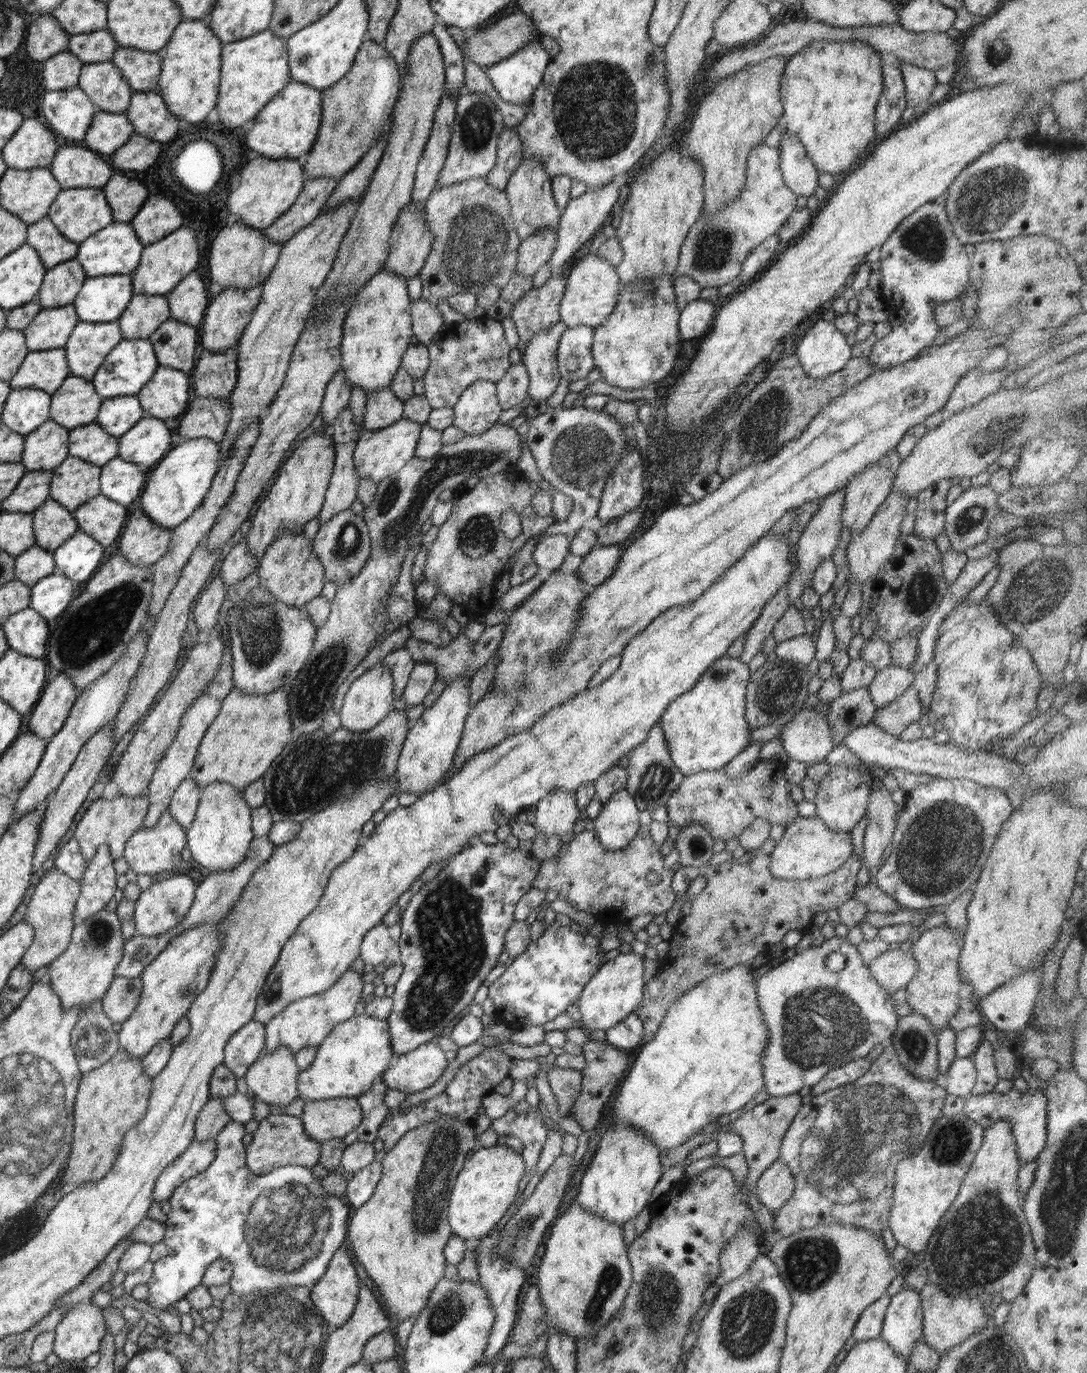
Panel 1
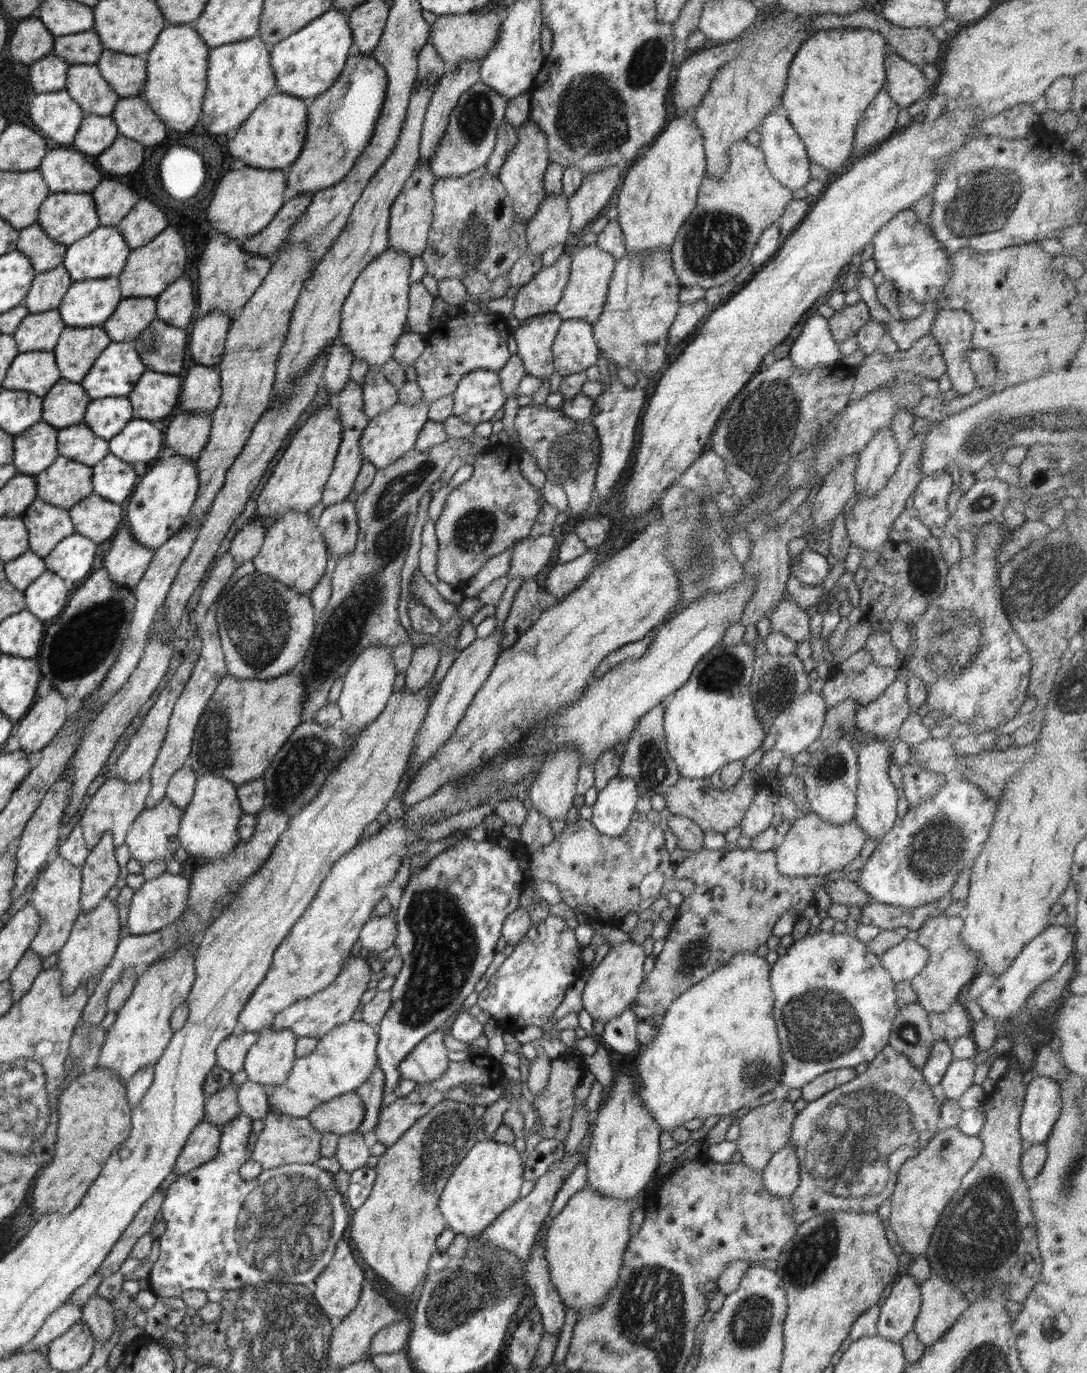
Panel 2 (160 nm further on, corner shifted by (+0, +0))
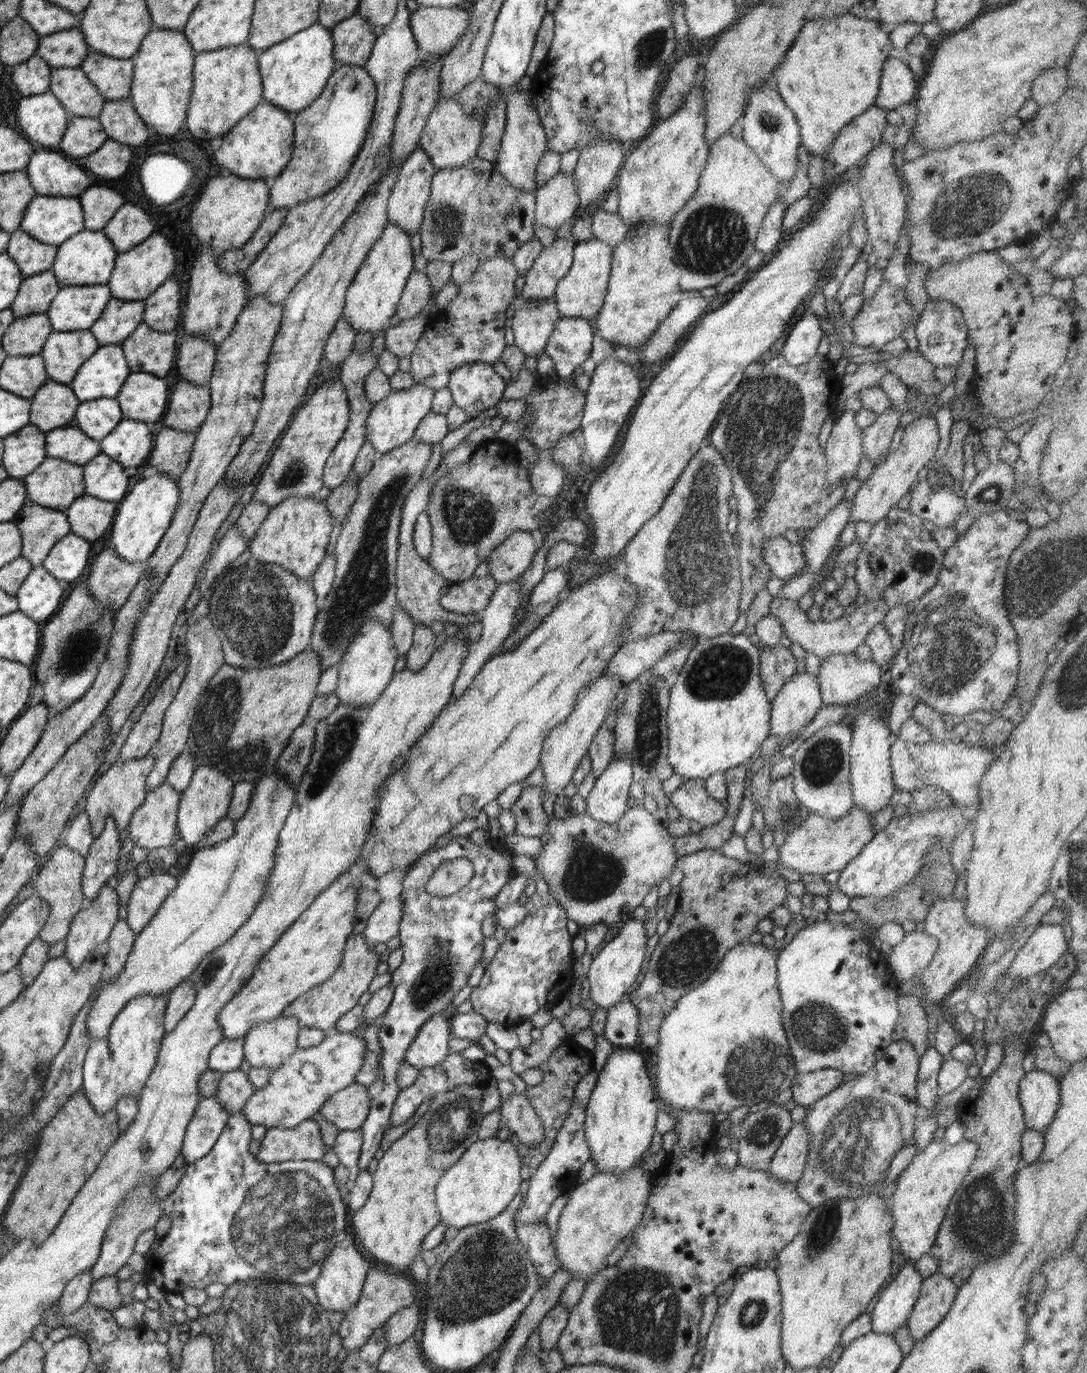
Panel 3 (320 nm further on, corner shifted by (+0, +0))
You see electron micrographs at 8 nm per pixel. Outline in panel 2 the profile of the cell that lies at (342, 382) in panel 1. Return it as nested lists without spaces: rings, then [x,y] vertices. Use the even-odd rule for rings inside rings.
[[[338,336],[333,340],[327,354],[323,380],[330,396],[338,394],[346,380],[350,379],[350,369],[353,363],[352,353],[349,352],[343,340]]]

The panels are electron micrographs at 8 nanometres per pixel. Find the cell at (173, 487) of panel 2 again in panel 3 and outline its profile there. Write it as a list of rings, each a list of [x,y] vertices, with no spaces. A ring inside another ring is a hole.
[[[163,472],[138,481],[117,505],[110,530],[115,554],[126,562],[147,561],[170,526],[180,493],[178,481]]]

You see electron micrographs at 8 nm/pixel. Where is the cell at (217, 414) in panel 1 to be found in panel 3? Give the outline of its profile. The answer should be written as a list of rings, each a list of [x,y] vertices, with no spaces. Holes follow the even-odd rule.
[[[164,426],[156,434],[148,465],[167,474],[172,480],[178,480],[190,460],[195,432],[180,432]]]

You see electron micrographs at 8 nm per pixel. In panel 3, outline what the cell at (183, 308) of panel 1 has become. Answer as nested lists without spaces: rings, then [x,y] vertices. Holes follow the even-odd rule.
[[[166,280],[154,294],[147,296],[144,301],[145,322],[150,328],[160,332],[180,330],[180,304],[182,292],[176,280]]]

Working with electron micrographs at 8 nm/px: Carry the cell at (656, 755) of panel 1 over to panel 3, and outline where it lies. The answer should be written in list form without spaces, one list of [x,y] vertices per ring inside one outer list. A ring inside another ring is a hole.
[[[647,669],[635,680],[625,684],[626,700],[618,709],[616,726],[613,729],[615,757],[628,756],[633,769],[633,780],[643,784],[650,779],[662,782],[675,774],[668,763],[667,741],[667,710],[670,706],[671,683],[667,683],[664,678],[654,678],[650,673],[650,669]]]

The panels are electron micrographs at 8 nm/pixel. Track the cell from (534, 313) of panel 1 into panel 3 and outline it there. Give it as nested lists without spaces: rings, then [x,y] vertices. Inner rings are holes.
[[[557,237],[550,246],[543,247],[526,275],[521,294],[528,300],[544,300],[555,296],[558,282],[568,274],[573,263],[576,242]]]

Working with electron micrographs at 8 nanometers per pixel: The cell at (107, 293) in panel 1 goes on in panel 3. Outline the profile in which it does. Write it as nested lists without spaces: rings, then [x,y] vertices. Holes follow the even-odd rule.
[[[108,284],[61,287],[46,313],[54,331],[86,330],[98,320],[111,298]]]

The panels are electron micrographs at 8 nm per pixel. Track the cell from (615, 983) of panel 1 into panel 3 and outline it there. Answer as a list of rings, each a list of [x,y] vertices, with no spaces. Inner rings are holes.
[[[632,918],[618,925],[608,940],[595,952],[586,976],[590,983],[590,999],[599,1006],[598,1008],[608,1010],[617,1005],[620,998],[626,994],[626,990],[636,982],[644,962],[646,942],[643,920]]]

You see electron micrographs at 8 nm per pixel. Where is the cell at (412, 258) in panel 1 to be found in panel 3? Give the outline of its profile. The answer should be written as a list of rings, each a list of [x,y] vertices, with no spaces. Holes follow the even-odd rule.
[[[415,149],[402,164],[398,182],[388,197],[388,222],[394,222],[398,228],[407,232],[411,237],[422,226],[425,214],[424,210],[428,206],[428,200],[430,200],[432,180],[436,172],[437,170],[432,165],[430,157],[421,149]]]

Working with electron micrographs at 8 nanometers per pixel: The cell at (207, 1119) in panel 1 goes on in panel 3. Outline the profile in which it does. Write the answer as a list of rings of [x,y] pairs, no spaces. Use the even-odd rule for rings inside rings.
[[[236,1069],[222,1073],[215,1096],[218,1104],[222,1104],[222,1108],[230,1115],[242,1111],[254,1090],[247,1074]]]

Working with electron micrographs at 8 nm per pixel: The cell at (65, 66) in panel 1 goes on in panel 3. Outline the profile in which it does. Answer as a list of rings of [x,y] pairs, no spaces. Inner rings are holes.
[[[34,54],[8,72],[12,86],[16,86],[22,96],[28,96],[49,90],[51,68],[45,60]]]

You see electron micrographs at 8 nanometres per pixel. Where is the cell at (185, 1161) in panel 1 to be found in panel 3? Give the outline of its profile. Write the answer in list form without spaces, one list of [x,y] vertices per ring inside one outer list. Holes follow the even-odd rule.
[[[216,1096],[202,1098],[187,1126],[181,1147],[186,1163],[206,1157],[224,1131],[228,1118],[228,1112],[218,1104]]]

